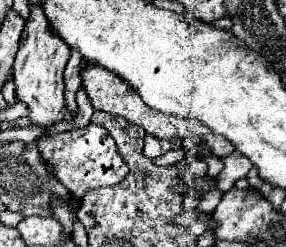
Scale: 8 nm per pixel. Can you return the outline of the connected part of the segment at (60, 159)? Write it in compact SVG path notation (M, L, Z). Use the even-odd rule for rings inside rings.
M87 125L67 133L51 135L47 139L41 139L37 147L39 147L39 153L43 153L43 157L49 157L51 165L57 169L59 181L69 189L75 201L81 199L83 193L87 193L89 189L121 183L129 171L125 161L117 153L113 137L101 125Z

